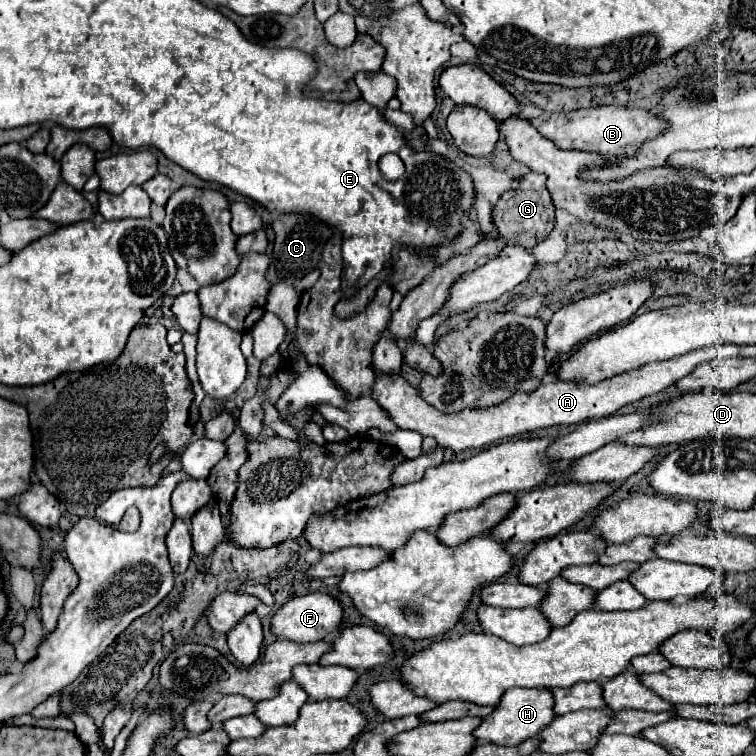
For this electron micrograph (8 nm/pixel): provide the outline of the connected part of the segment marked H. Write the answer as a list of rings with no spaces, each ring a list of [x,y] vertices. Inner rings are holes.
[[[510,688],[502,702],[496,706],[496,710],[484,718],[484,722],[474,730],[474,736],[478,736],[480,742],[492,742],[492,744],[504,744],[504,746],[516,746],[528,738],[538,736],[552,720],[556,718],[554,712],[554,696],[550,690],[526,690],[526,688]]]

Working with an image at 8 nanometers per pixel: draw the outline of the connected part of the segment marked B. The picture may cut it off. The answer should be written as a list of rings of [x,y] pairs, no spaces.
[[[600,106],[600,108],[586,108],[568,114],[544,112],[538,120],[530,120],[530,122],[546,138],[554,140],[558,148],[594,152],[610,158],[634,156],[644,142],[660,136],[668,126],[666,120],[656,116],[654,112],[642,108],[624,108],[624,106]]]

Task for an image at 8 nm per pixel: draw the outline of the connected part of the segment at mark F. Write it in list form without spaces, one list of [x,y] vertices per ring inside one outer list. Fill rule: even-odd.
[[[312,592],[300,598],[292,598],[276,612],[276,616],[272,618],[272,634],[294,642],[318,642],[328,638],[332,632],[340,628],[342,616],[344,616],[344,608],[336,598],[332,598],[330,594]]]

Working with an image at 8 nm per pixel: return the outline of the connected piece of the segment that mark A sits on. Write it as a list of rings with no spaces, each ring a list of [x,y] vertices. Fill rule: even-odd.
[[[702,348],[696,352],[688,352],[684,356],[666,360],[666,362],[654,362],[646,364],[642,368],[616,374],[612,378],[600,380],[596,384],[580,382],[562,382],[556,380],[554,384],[542,384],[532,396],[528,394],[516,394],[512,400],[506,400],[504,404],[498,404],[496,408],[484,408],[484,412],[472,412],[464,410],[458,414],[446,414],[436,408],[432,408],[428,402],[422,400],[416,388],[412,388],[402,376],[396,378],[376,378],[372,398],[382,404],[382,408],[392,416],[394,424],[398,428],[420,432],[422,436],[432,436],[442,448],[452,448],[454,452],[462,452],[468,448],[482,448],[488,444],[494,444],[502,438],[518,436],[524,432],[534,432],[540,428],[550,428],[556,424],[580,424],[592,418],[606,418],[612,416],[616,410],[620,410],[626,404],[638,402],[644,396],[656,394],[668,386],[672,386],[676,380],[690,374],[698,364],[708,362],[716,354],[716,348]]]

